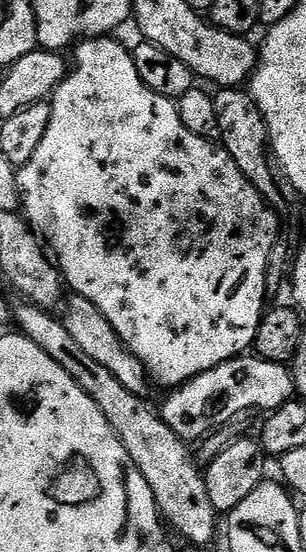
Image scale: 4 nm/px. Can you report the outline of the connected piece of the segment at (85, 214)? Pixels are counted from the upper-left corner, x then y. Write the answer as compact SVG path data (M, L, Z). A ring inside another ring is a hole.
M109 35L91 37L76 46L77 65L75 61L65 82L53 92L53 110L51 123L47 123L47 135L43 135L43 143L39 143L33 158L18 172L17 185L21 189L24 216L51 250L64 284L76 296L95 303L95 307L107 315L107 323L115 327L119 339L123 339L139 363L143 363L145 372L156 384L158 381L161 385L169 385L165 387L180 387L195 379L195 375L203 375L203 371L211 371L232 357L242 356L253 349L253 340L267 309L267 267L274 247L279 244L277 232L281 229L281 221L277 218L278 210L261 196L261 192L246 179L243 171L235 167L235 159L231 159L229 152L218 142L191 135L191 131L183 127L183 119L179 119L176 101L155 95L155 91L151 91L151 87L139 79L132 52L113 39Z

